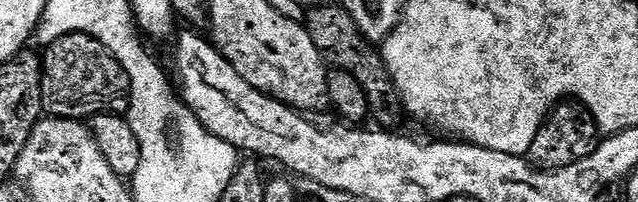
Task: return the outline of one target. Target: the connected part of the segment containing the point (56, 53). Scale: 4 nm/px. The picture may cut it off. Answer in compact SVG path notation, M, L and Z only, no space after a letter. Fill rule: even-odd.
M69 33L63 37L55 37L49 42L50 45L46 49L46 54L41 54L40 60L42 63L42 108L49 116L52 117L70 117L73 121L82 121L95 117L97 113L116 113L119 115L125 114L130 108L130 76L124 71L124 67L116 60L108 51L108 47L104 47L104 43L100 43L95 37L89 37L87 33Z

